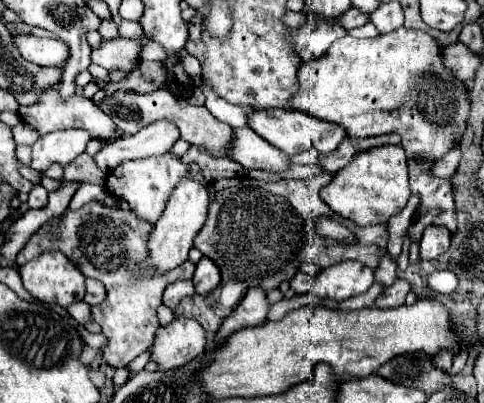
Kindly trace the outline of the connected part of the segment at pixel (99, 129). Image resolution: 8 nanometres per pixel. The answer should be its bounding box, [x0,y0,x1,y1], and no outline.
[19,88,115,142]

